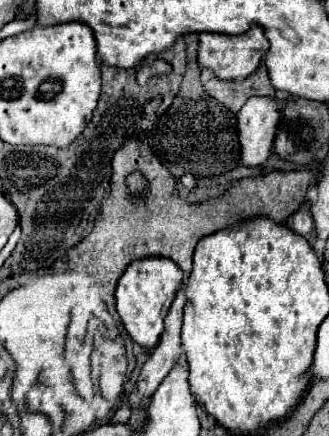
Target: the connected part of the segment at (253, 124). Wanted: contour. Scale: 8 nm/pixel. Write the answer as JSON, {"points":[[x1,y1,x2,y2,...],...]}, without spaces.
{"points":[[254,97,240,109,238,119,238,141,240,141,240,163,244,167,262,165,274,143,280,111,280,99,264,99]]}

